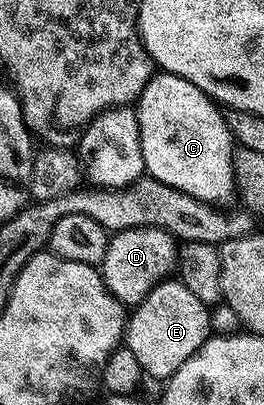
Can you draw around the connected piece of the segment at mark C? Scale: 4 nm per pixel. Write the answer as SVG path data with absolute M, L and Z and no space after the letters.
M156 72L140 93L135 111L147 177L157 178L162 184L170 184L170 188L178 188L178 192L186 192L203 202L224 204L228 197L233 197L236 188L232 167L234 139L225 111L207 94L190 84L190 80L182 80L182 76Z

